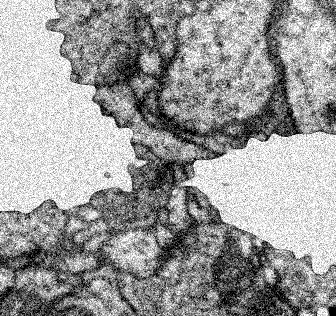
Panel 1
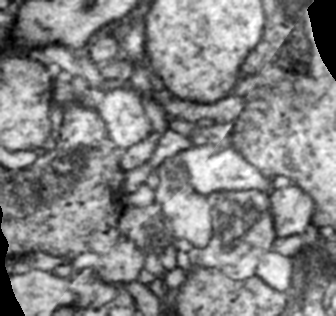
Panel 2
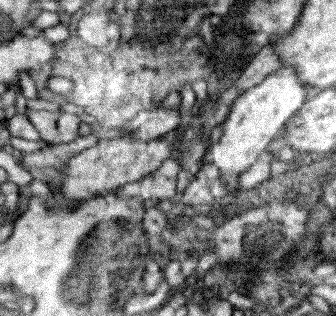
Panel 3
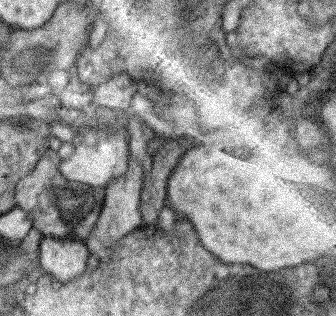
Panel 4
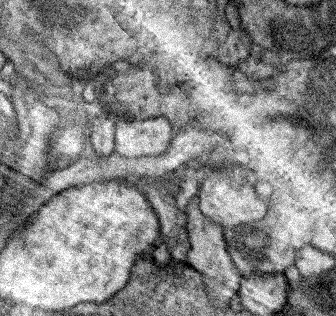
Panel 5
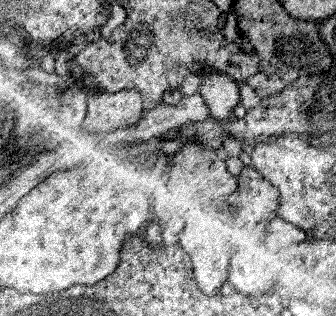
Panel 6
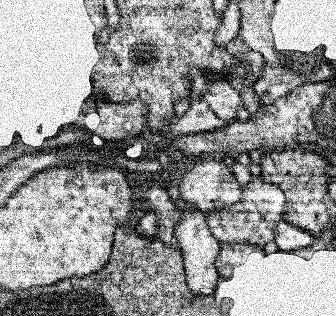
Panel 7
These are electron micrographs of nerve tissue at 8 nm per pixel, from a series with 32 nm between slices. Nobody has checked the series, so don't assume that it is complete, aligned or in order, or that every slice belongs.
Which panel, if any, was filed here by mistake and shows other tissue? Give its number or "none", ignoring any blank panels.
3

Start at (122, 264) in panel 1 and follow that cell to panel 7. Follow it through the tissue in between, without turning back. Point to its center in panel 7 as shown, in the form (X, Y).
(224, 100)

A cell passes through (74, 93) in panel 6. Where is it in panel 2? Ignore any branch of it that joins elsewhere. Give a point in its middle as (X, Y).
(121, 70)

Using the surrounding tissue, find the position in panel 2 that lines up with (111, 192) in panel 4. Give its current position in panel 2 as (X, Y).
(210, 187)

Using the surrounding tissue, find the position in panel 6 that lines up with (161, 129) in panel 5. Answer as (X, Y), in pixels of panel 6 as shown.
(133, 100)

